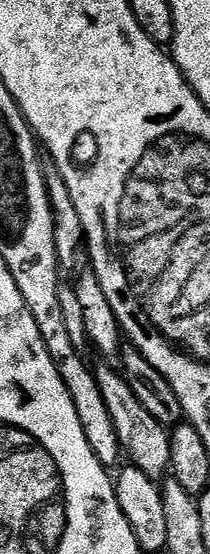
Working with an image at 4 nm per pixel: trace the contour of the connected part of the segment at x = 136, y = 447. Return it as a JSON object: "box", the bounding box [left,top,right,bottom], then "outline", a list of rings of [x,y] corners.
{"box":[96,369,172,482],"outline":[[[113,369],[96,370],[97,386],[101,388],[101,394],[105,400],[107,411],[113,420],[113,426],[117,432],[117,440],[120,448],[129,452],[132,464],[143,475],[147,475],[153,482],[160,482],[170,472],[172,459],[172,443],[170,430],[163,426],[148,413],[147,407],[136,397],[132,384],[120,372]]]}

